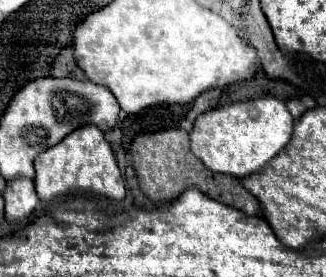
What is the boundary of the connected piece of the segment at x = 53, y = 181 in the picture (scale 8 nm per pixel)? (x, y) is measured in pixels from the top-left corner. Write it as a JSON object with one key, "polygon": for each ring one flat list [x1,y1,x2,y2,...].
{"polygon":[[84,125,68,133,58,145,40,153,34,161,34,167,36,167,34,183,40,201,52,201,78,189,80,193,96,193,118,203,124,199,126,193,124,179,116,165,110,143,96,125]]}

